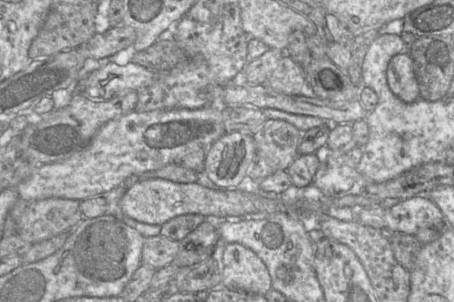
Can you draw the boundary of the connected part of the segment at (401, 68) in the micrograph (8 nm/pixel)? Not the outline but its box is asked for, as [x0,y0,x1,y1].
[386,52,420,103]

